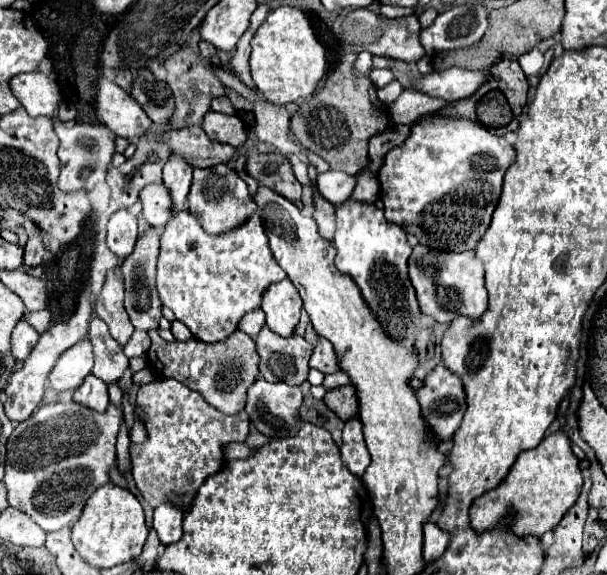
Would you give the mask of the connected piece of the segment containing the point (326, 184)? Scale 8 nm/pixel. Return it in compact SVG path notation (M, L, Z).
M330 170L330 172L324 172L324 174L318 174L316 178L316 186L318 186L318 192L332 204L342 204L344 200L350 198L354 186L356 186L356 178L354 176L348 176L346 172L336 172L336 170Z

